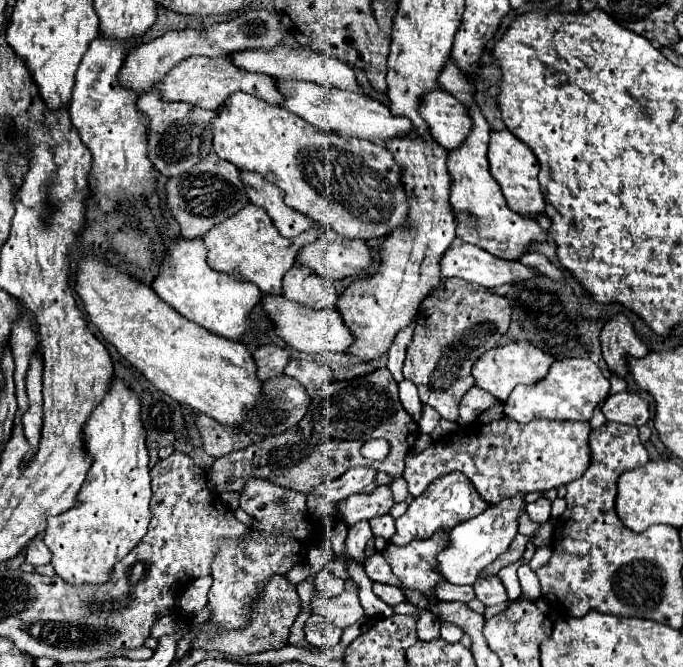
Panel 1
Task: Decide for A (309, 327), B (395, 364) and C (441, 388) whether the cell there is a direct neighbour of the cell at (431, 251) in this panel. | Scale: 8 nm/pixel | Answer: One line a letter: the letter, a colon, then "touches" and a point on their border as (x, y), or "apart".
A: touches (347, 326)
B: touches (400, 330)
C: touches (418, 307)

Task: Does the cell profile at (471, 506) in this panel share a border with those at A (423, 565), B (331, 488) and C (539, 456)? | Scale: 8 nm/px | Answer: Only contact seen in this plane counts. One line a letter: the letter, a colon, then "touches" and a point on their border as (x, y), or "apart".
A: touches (418, 538)
B: apart
C: touches (465, 476)

